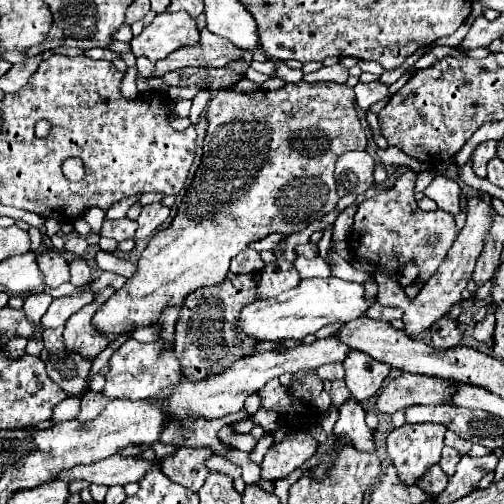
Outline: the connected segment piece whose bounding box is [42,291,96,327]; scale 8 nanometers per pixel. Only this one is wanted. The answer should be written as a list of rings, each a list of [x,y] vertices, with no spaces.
[[[76,291],[68,297],[60,297],[60,299],[54,299],[52,305],[48,307],[46,315],[42,317],[42,325],[44,327],[64,327],[66,319],[76,313],[78,309],[82,309],[84,305],[92,303],[96,297],[96,293],[92,291]]]

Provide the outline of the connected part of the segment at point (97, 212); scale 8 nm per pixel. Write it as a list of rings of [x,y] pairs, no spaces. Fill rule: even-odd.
[[[88,209],[88,211],[82,215],[82,219],[84,219],[86,223],[90,223],[90,227],[92,227],[94,233],[98,233],[98,231],[102,229],[104,211],[102,211],[102,209]]]

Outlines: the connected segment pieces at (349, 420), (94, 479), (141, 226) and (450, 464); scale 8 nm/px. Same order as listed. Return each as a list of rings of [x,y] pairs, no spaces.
[[[348,397],[342,405],[340,405],[340,419],[336,421],[332,433],[334,435],[346,435],[350,437],[354,449],[358,451],[366,451],[366,453],[374,453],[374,437],[370,435],[368,425],[364,423],[364,407],[360,405],[360,401],[356,401],[354,397]]]
[[[112,455],[110,459],[90,463],[90,467],[72,467],[70,471],[62,471],[62,475],[58,475],[58,479],[66,479],[66,483],[72,483],[72,481],[98,483],[98,485],[106,485],[106,487],[126,485],[126,483],[140,481],[152,465],[160,465],[160,461]]]
[[[150,203],[142,207],[142,213],[138,217],[138,231],[136,239],[144,239],[156,231],[158,225],[162,225],[170,215],[170,209],[162,203]]]
[[[444,447],[444,451],[442,451],[442,459],[440,459],[440,467],[442,467],[442,471],[444,471],[448,477],[454,475],[454,469],[456,469],[458,461],[460,461],[458,451],[452,449],[452,447]]]

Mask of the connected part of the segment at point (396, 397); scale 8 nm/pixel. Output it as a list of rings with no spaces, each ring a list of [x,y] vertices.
[[[402,373],[392,383],[388,383],[374,405],[378,413],[396,413],[412,405],[446,405],[454,395],[454,385],[446,379],[434,379],[426,375]]]

